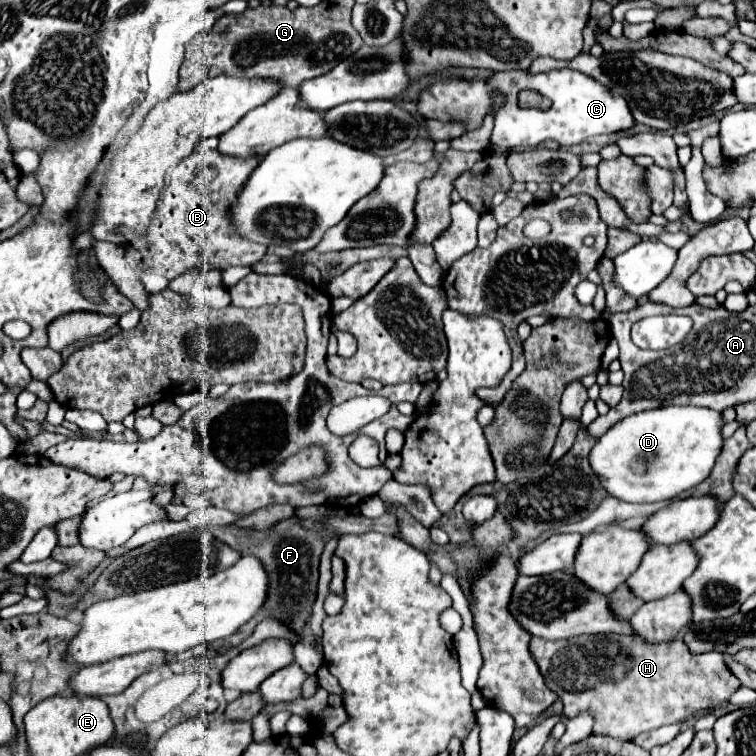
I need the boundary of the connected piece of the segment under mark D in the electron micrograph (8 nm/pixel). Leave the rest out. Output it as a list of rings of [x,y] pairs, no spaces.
[[[667,405],[663,409],[641,411],[621,419],[603,437],[599,437],[597,445],[591,449],[589,461],[609,495],[629,503],[667,501],[679,497],[683,491],[699,485],[709,477],[715,459],[719,455],[719,449],[723,449],[721,429],[723,429],[723,413],[707,407]]]

